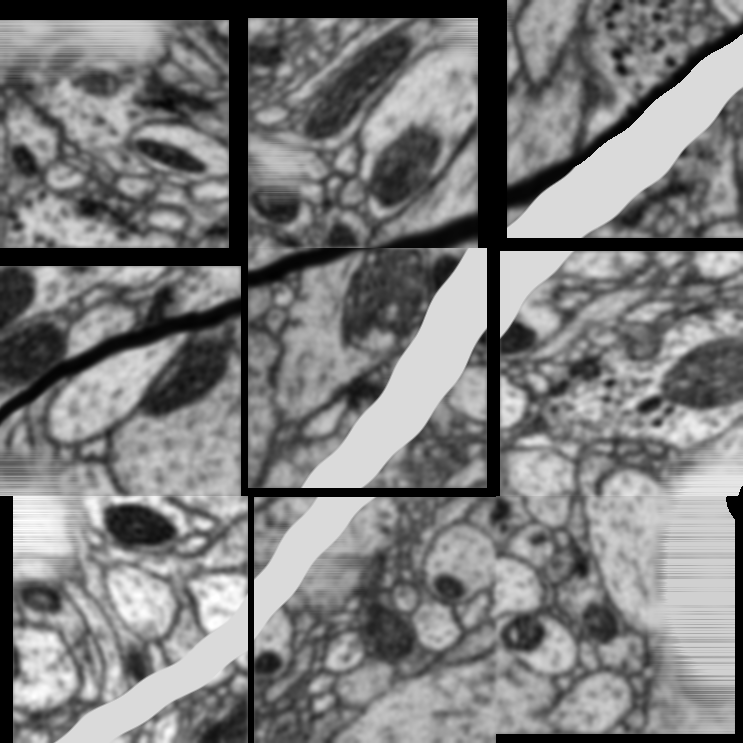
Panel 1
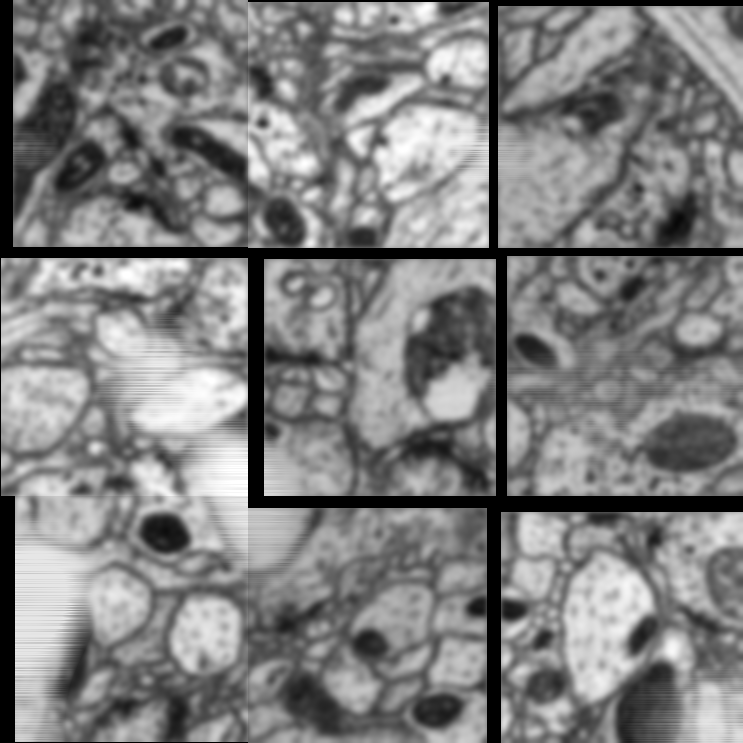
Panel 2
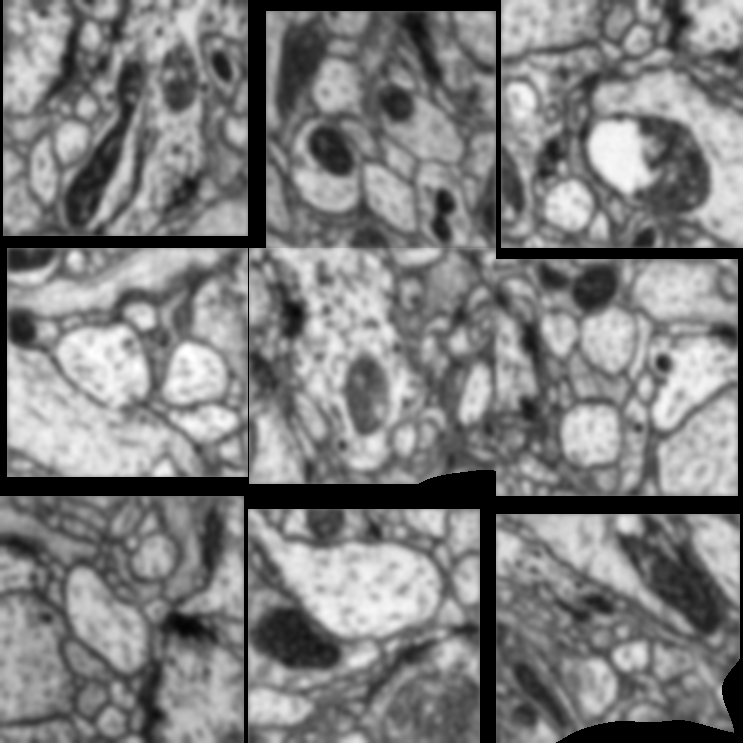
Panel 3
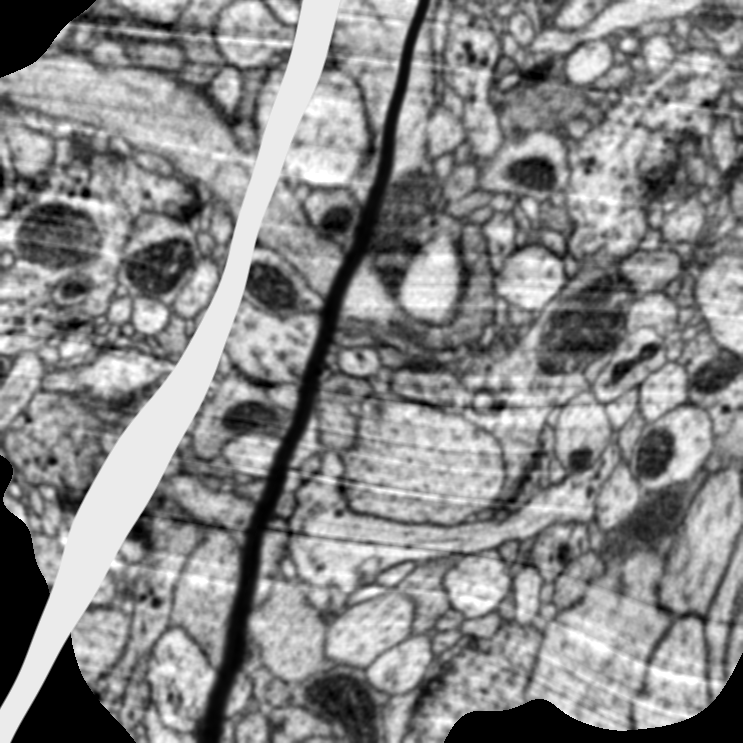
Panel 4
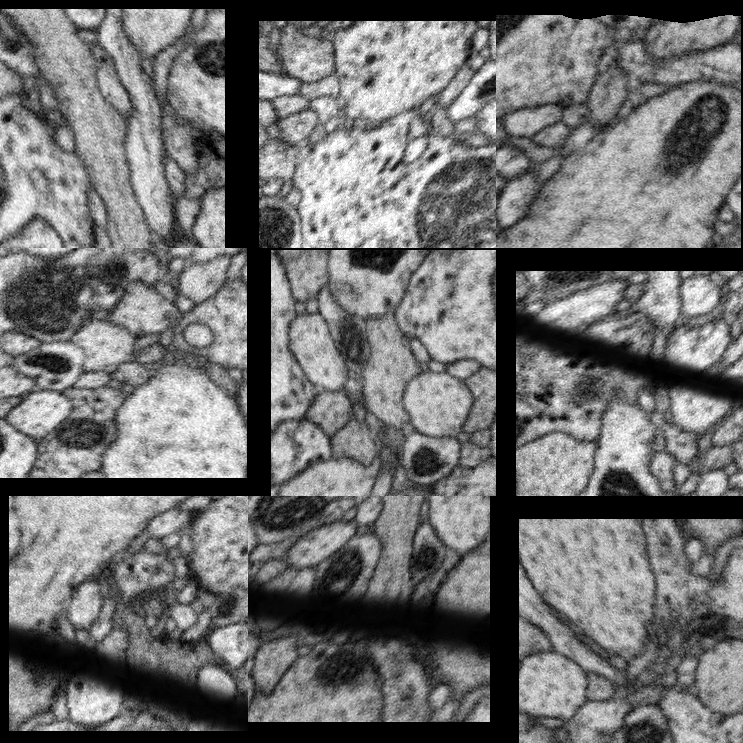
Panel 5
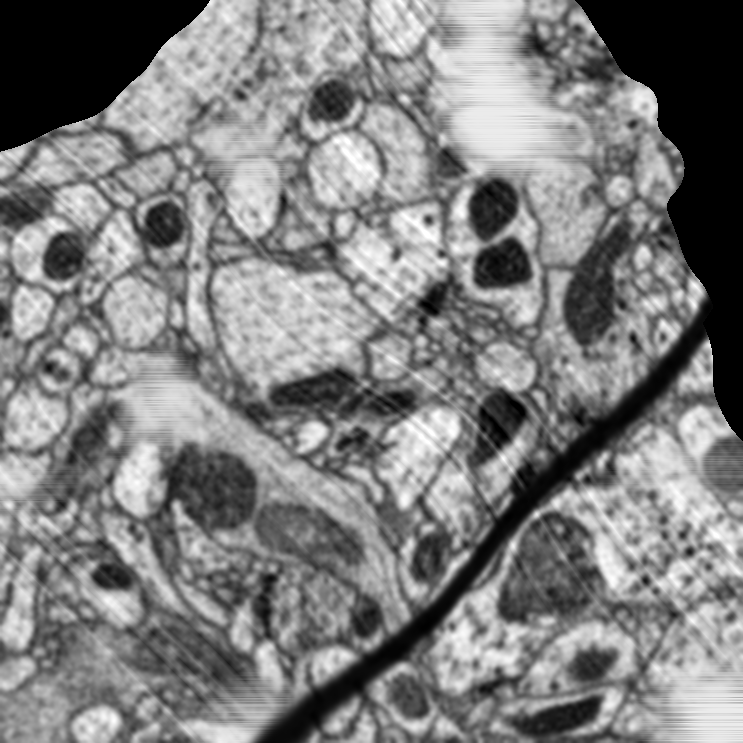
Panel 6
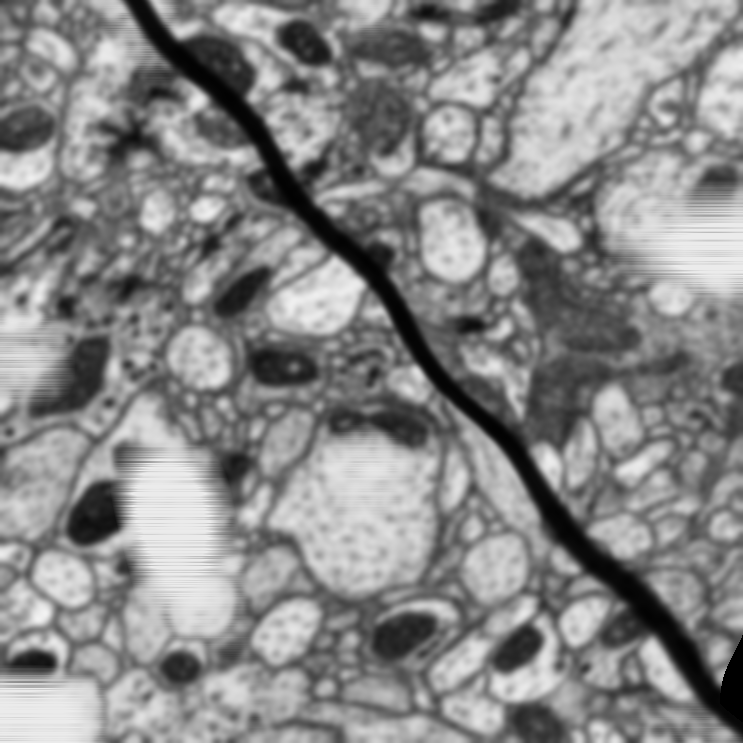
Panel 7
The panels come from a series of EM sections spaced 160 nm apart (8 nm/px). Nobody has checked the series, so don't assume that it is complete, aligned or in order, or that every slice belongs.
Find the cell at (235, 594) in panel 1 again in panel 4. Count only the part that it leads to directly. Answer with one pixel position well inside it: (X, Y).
(478, 581)

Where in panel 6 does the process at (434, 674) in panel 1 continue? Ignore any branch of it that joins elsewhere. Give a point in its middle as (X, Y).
(186, 53)

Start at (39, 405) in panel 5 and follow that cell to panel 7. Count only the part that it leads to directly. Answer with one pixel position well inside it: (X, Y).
(582, 620)

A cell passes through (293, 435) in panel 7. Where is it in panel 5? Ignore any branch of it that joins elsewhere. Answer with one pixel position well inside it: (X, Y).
(271, 661)

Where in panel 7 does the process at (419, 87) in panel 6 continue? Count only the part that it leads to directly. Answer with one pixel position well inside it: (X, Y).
(86, 658)

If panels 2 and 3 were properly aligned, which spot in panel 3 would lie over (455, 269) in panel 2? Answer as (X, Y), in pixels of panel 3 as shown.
(725, 164)

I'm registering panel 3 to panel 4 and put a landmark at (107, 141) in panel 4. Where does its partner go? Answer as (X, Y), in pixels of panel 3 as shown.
(186, 215)

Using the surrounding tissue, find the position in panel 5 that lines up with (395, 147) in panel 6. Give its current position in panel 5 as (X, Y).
(400, 396)

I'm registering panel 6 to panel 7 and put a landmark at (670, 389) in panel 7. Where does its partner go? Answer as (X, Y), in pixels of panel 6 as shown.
(50, 632)

